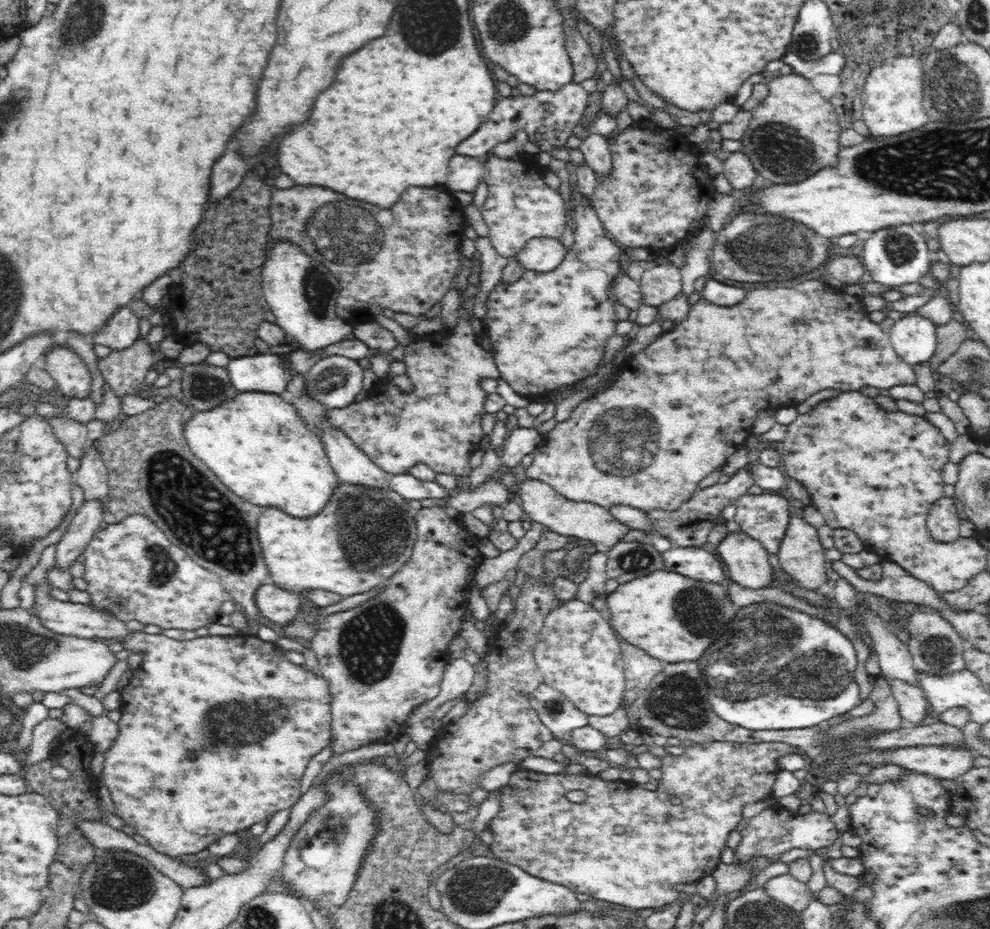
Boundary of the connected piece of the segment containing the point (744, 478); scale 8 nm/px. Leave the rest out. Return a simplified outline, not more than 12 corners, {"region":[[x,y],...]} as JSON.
{"region":[[759,462],[699,488],[673,511],[644,512],[674,547],[704,546],[722,509],[755,482]]}

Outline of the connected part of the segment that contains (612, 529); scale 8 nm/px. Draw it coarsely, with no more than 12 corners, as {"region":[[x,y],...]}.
{"region":[[526,478],[526,518],[607,553],[630,532],[610,510]]}

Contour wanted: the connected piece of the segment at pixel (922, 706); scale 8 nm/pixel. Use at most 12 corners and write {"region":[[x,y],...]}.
{"region":[[886,679],[900,717],[911,726],[928,721],[928,703],[918,685]]}

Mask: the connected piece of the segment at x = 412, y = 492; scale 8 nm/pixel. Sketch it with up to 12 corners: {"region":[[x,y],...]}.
{"region":[[409,472],[388,477],[389,488],[409,500],[444,498],[450,490]]}

